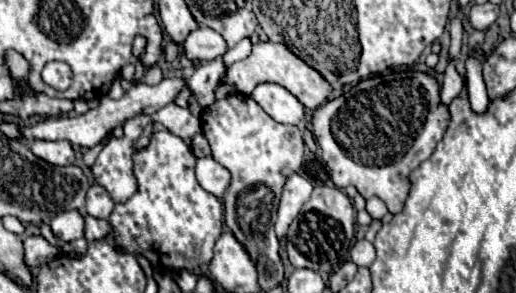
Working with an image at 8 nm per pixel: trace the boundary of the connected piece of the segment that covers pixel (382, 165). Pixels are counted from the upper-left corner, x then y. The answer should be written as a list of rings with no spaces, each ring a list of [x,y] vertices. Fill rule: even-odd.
[[[395,70],[375,78],[361,80],[343,96],[321,104],[313,114],[313,136],[323,150],[323,160],[329,166],[329,176],[337,188],[353,184],[359,194],[369,200],[373,196],[381,198],[391,214],[401,212],[407,192],[411,190],[409,174],[419,168],[423,160],[431,156],[435,144],[443,138],[449,124],[449,110],[439,100],[439,84],[431,74]],[[399,82],[403,82],[403,94],[399,92]]]

